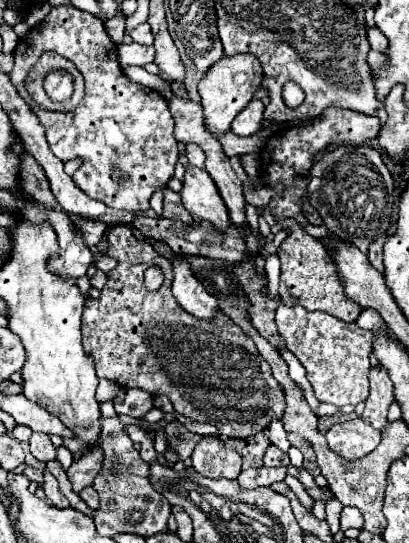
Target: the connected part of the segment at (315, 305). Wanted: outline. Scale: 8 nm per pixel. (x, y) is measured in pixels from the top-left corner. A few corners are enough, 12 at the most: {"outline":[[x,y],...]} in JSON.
{"outline":[[300,225],[278,249],[280,299],[356,321],[322,241]]}

